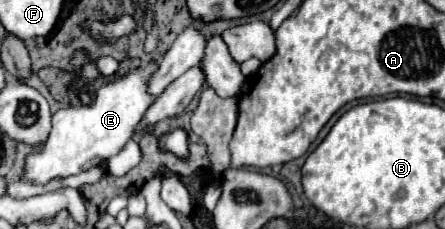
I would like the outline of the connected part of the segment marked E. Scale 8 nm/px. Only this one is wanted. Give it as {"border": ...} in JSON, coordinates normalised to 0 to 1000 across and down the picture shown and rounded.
{"border":[[[337,275],[328,301],[306,301],[274,345],[261,345],[216,397],[207,459],[175,459],[135,476],[117,502],[117,572],[94,651],[81,651],[63,677],[49,782],[67,799],[103,799],[117,773],[144,773],[180,755],[211,712],[261,677],[288,607],[301,590],[301,555],[342,450],[342,424],[328,406],[328,354],[346,319],[355,275]]]}

